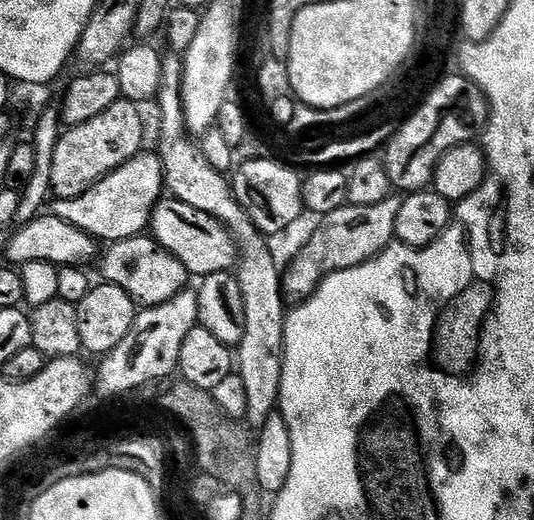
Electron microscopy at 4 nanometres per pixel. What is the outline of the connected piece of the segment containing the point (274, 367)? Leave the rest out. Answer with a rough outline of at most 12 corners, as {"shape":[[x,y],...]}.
{"shape":[[181,86],[160,92],[156,154],[175,200],[236,244],[245,422],[275,414],[287,304],[267,236],[187,130]]}

